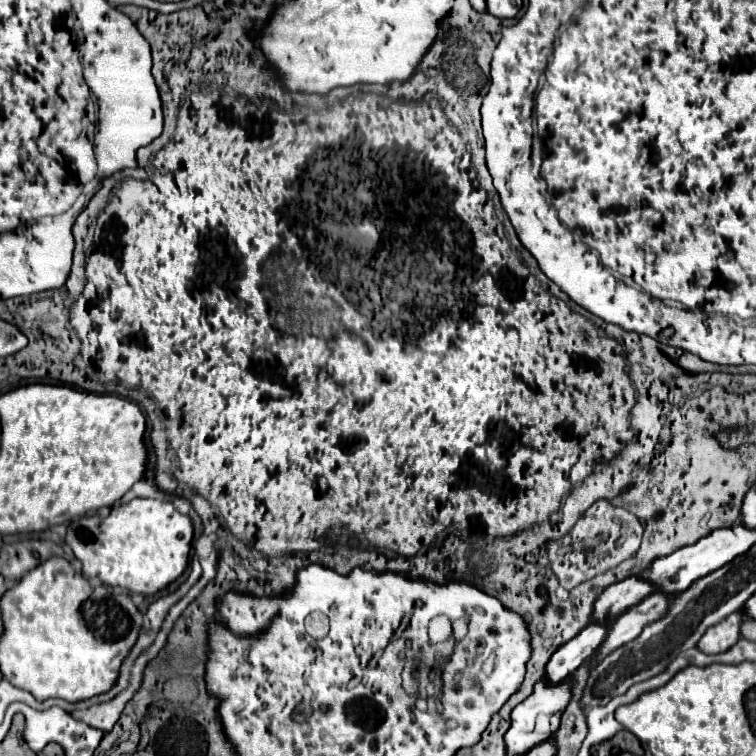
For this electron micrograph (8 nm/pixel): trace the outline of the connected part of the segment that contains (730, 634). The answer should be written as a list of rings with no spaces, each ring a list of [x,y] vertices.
[[[734,612],[726,620],[708,628],[706,634],[698,642],[698,648],[708,654],[720,654],[720,652],[728,650],[730,646],[734,646],[742,636],[740,626],[746,620],[744,616],[746,616],[744,612]]]

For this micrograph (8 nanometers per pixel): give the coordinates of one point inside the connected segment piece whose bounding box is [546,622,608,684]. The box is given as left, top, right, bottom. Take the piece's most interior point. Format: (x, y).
(569, 656)

